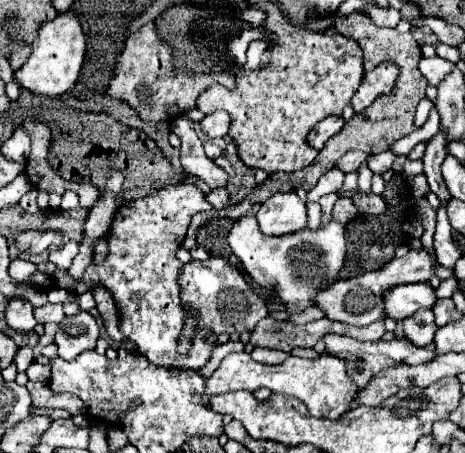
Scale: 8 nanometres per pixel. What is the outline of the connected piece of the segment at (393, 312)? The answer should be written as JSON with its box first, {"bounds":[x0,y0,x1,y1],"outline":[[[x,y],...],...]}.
{"bounds":[382,282,436,320],"outline":[[[424,282],[424,284],[400,284],[394,288],[388,288],[382,292],[382,302],[384,302],[384,314],[386,318],[396,318],[402,320],[404,316],[428,306],[432,308],[436,302],[434,288]]]}

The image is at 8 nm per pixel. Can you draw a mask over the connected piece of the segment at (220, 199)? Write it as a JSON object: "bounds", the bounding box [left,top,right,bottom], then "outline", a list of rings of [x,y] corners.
{"bounds":[206,188,230,210],"outline":[[[220,188],[220,190],[212,190],[206,200],[212,204],[212,208],[220,210],[220,208],[226,208],[228,206],[228,200],[230,200],[230,194],[226,188]]]}

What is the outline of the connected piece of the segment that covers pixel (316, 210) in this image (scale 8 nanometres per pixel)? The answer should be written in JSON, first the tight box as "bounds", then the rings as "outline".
{"bounds":[307,202,321,230],"outline":[[[317,202],[307,203],[308,228],[315,230],[321,223],[321,206]]]}

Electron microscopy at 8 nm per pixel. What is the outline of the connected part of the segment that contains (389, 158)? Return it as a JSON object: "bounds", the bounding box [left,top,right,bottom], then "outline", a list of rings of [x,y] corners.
{"bounds":[368,150,396,174],"outline":[[[386,150],[386,152],[382,152],[382,154],[368,156],[368,166],[370,166],[370,170],[372,170],[374,174],[384,174],[384,172],[392,166],[394,158],[396,158],[396,156],[394,156],[390,150]]]}

